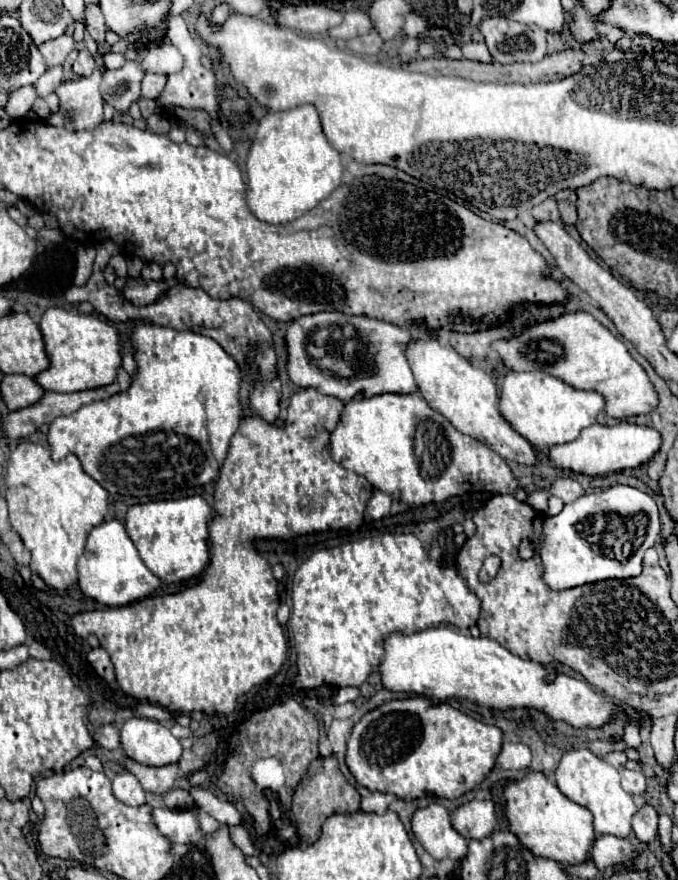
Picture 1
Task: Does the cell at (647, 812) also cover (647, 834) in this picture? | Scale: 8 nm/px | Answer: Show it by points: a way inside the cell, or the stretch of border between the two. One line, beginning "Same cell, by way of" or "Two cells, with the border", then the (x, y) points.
Same cell, by way of (650, 831)

